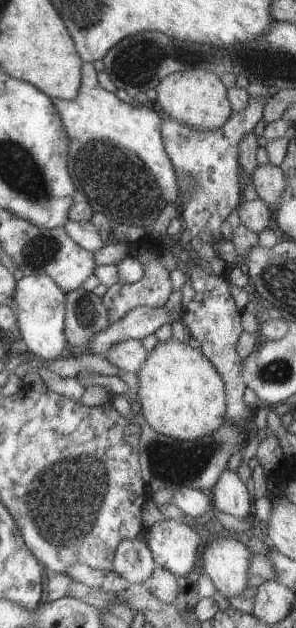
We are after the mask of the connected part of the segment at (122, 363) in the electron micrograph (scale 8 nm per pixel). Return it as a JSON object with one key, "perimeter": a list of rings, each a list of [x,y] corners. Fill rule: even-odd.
{"perimeter":[[[124,339],[111,345],[104,353],[104,357],[115,365],[117,370],[137,373],[139,366],[144,362],[147,351],[143,349],[139,340]]]}

